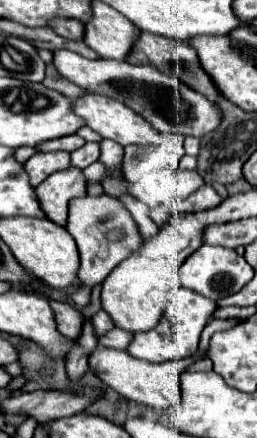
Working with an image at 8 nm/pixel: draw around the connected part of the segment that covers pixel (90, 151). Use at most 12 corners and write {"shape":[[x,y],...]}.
{"shape":[[85,143],[71,153],[71,165],[85,169],[99,159],[99,145]]}

